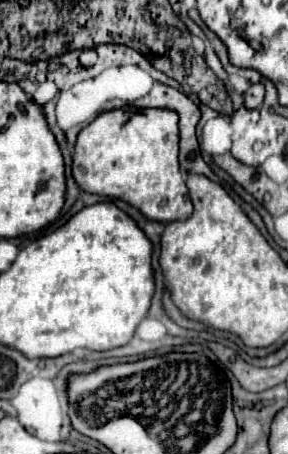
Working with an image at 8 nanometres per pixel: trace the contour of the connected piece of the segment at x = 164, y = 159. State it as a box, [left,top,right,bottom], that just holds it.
[71,108,193,222]

